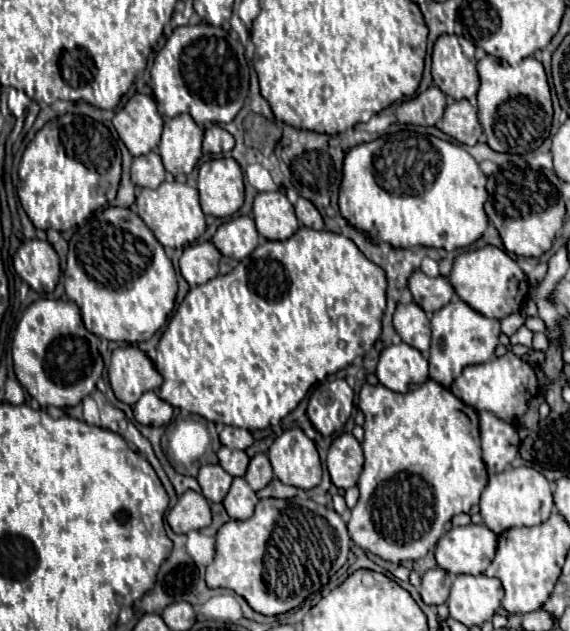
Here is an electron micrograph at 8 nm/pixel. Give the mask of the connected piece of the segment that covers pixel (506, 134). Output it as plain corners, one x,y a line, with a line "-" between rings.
484,56
478,62
478,74
480,74
478,120
484,128
486,144
494,152
510,152
510,154
526,154
530,150
536,150
550,136
550,124
552,124
552,100
544,66
536,58
524,58
518,66
510,66
498,60
496,56

